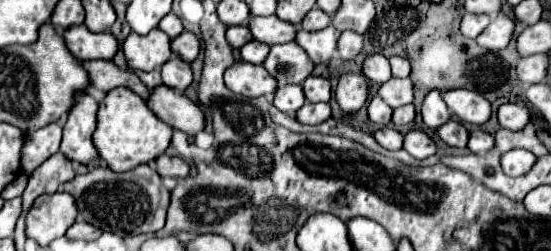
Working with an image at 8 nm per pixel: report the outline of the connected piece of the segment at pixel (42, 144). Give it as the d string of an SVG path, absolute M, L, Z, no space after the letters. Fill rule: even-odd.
M45 125L45 129L39 129L25 139L25 147L21 151L21 167L29 175L39 167L47 157L59 151L61 143L61 125Z

